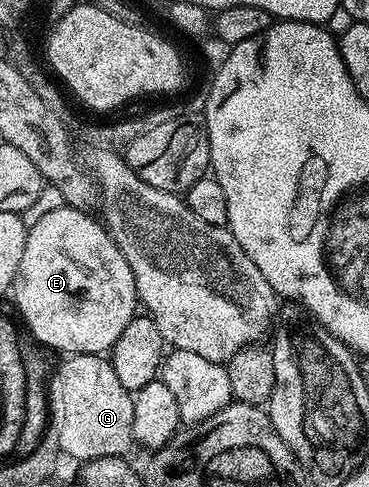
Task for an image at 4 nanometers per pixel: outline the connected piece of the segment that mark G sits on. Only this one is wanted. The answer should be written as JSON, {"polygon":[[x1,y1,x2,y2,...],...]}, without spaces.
{"polygon":[[77,353,64,359,60,366,55,366,54,372,50,377,50,384,48,385,48,399,50,402,50,433,51,436,56,436,56,445,68,457,73,457,76,463,83,463,85,461,93,461,99,457,119,457,127,454,128,448,133,448,134,442,132,439,132,428,134,427,134,403,132,398,134,396,133,390,122,387,122,382,119,381,118,375,114,375,114,367,111,360,105,359,103,356,95,353]]}

